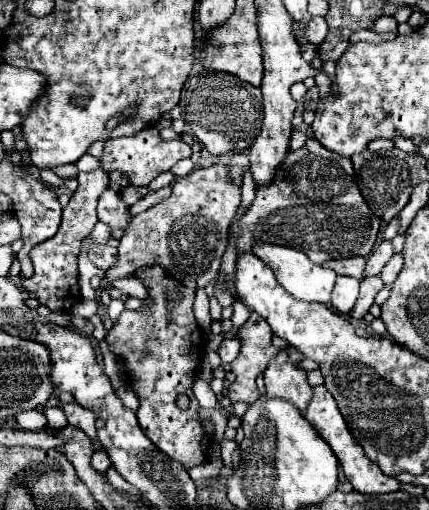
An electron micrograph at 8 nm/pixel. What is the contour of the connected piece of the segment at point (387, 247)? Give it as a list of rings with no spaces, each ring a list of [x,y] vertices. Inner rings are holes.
[[[381,242],[381,246],[375,246],[375,250],[371,252],[371,256],[367,258],[367,264],[365,264],[365,272],[363,272],[363,278],[371,278],[371,276],[377,276],[381,272],[381,268],[389,262],[389,258],[393,256],[393,248],[391,248],[391,242]]]

